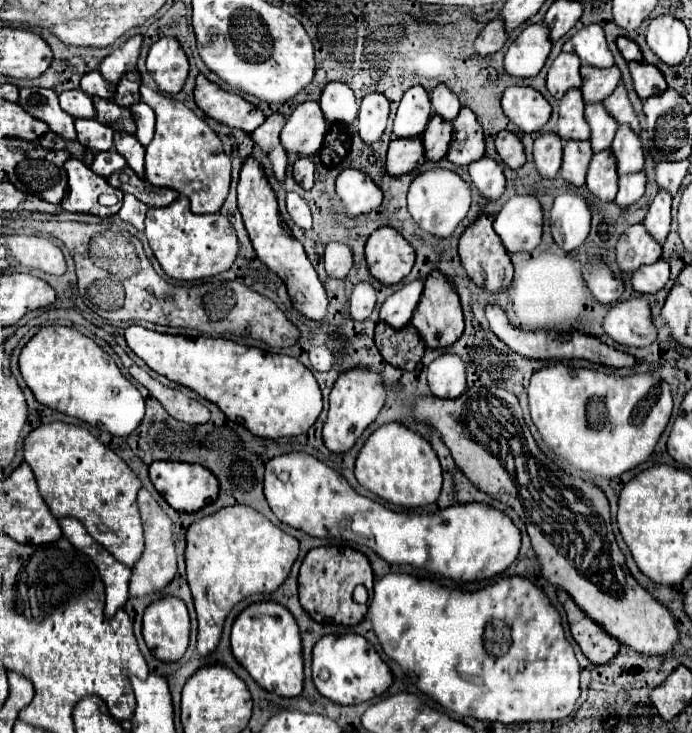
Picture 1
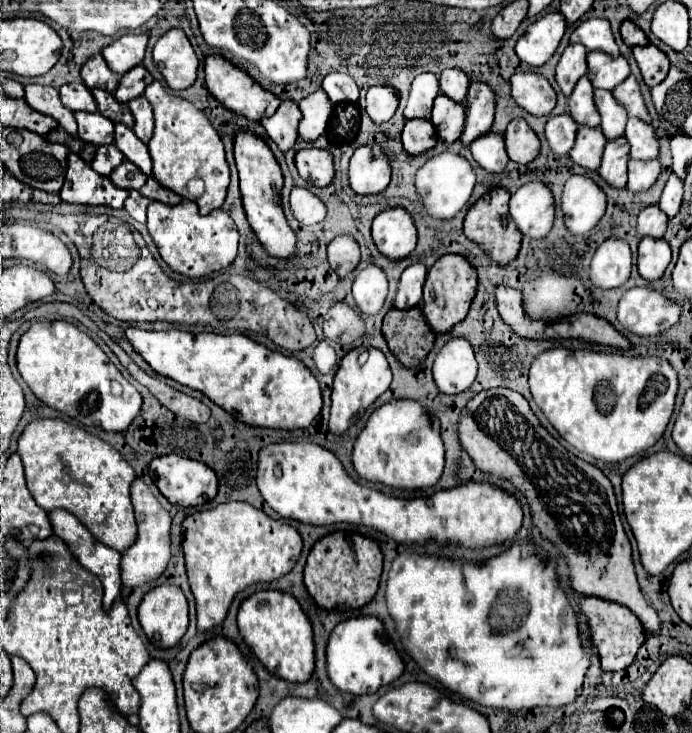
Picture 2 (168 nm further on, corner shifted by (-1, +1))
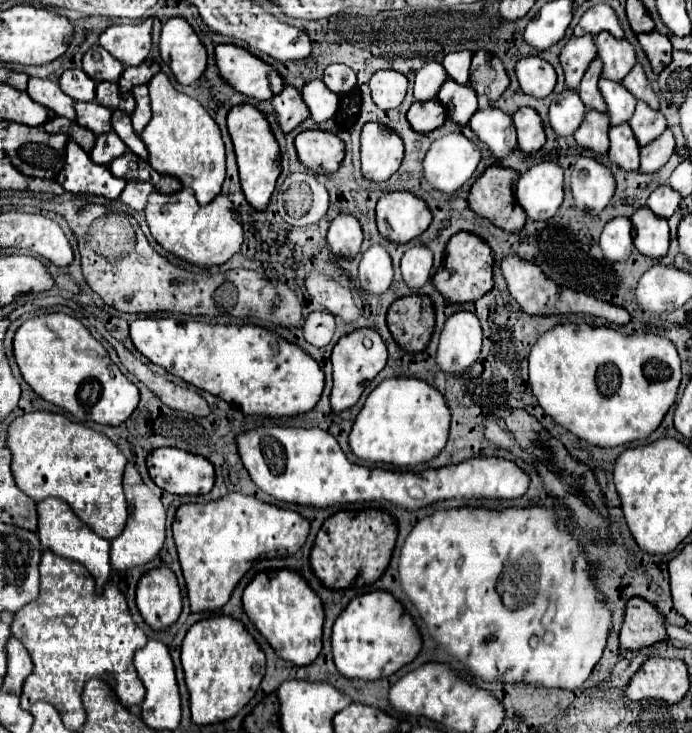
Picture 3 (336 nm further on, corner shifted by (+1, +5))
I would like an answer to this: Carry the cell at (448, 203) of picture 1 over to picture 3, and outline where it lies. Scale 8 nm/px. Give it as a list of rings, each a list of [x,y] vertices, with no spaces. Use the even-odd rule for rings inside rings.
[[[448,134],[432,142],[424,158],[424,180],[434,190],[452,196],[474,174],[480,162],[478,146],[464,134]]]

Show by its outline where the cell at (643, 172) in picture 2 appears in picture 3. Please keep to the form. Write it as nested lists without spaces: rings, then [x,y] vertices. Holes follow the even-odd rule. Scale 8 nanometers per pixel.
[[[666,130],[662,134],[662,138],[658,138],[658,142],[652,142],[650,146],[640,148],[640,172],[644,174],[652,174],[656,170],[660,170],[668,158],[674,154],[674,136],[670,134],[670,130]]]

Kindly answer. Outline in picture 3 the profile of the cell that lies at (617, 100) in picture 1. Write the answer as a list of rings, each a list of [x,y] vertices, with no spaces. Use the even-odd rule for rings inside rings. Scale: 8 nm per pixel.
[[[636,64],[636,66],[626,74],[626,78],[622,80],[622,86],[626,86],[626,90],[628,90],[636,100],[642,100],[642,102],[646,102],[650,108],[658,110],[658,98],[656,98],[656,94],[652,92],[652,86],[648,84],[648,80],[646,80],[640,64]]]

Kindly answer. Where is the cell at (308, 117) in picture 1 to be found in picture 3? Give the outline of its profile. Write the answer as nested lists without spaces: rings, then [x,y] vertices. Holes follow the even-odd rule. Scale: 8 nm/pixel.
[[[312,80],[302,88],[302,98],[306,106],[310,108],[310,118],[320,124],[334,116],[334,110],[338,108],[338,96],[326,88],[322,80]]]

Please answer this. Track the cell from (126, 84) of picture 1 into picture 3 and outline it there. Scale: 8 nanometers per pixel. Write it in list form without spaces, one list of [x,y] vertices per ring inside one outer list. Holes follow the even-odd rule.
[[[144,60],[140,66],[128,66],[118,80],[120,92],[126,94],[138,84],[148,84],[150,78],[154,76],[154,72],[156,72],[156,68],[154,68],[154,62],[150,62],[150,60]]]

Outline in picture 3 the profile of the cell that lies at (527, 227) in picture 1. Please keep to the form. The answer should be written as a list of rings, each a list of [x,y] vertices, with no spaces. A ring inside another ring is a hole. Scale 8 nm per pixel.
[[[540,162],[524,172],[516,184],[516,202],[534,222],[550,220],[562,204],[562,168],[554,162]]]

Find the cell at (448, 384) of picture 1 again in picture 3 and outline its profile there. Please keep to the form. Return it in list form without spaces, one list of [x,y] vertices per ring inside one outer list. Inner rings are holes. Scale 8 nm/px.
[[[456,312],[442,328],[436,364],[446,374],[466,372],[478,358],[482,328],[472,312]]]

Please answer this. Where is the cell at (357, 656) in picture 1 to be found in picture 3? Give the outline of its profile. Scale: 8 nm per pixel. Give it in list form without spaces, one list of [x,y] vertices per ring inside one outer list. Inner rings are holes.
[[[370,592],[356,596],[338,616],[332,628],[332,656],[338,672],[346,678],[380,680],[416,658],[420,652],[420,634],[400,602],[388,592]]]

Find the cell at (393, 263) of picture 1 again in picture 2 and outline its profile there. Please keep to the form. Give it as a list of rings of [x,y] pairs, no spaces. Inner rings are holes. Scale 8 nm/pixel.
[[[386,208],[372,222],[372,238],[390,260],[402,260],[416,248],[416,226],[404,208]]]

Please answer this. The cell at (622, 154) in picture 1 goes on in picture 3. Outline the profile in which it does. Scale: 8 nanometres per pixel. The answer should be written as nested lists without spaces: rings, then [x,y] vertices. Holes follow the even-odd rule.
[[[644,102],[636,104],[634,116],[630,118],[628,124],[634,130],[634,136],[640,146],[654,142],[666,130],[666,118],[658,110],[652,110],[650,106],[646,106]]]

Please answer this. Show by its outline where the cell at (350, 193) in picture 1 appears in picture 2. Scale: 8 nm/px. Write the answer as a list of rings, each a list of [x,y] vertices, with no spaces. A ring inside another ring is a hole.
[[[360,146],[350,160],[350,186],[356,194],[380,194],[390,184],[392,166],[380,146]]]

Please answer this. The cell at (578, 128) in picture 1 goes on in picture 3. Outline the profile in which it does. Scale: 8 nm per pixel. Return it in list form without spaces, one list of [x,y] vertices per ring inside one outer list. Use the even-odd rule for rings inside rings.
[[[594,58],[576,92],[580,94],[580,98],[582,98],[582,102],[584,102],[584,106],[588,110],[606,112],[606,104],[602,102],[602,94],[600,94],[600,90],[596,86],[596,82],[600,78],[600,66],[602,66],[602,62],[598,62],[598,58]]]

